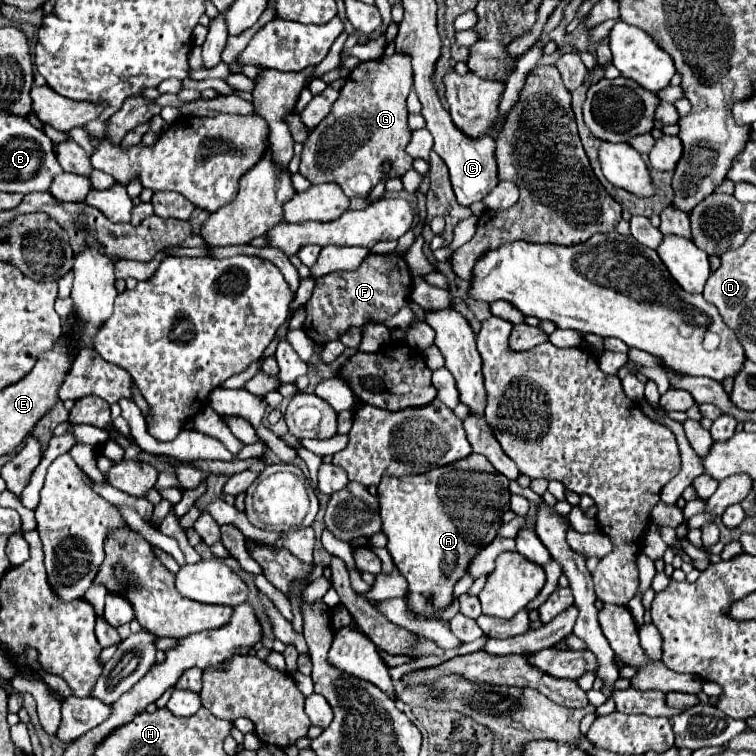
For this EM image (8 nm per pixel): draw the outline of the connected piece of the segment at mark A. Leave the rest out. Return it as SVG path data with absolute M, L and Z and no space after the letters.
M453 466L433 468L425 474L415 476L383 476L377 486L377 496L381 504L381 520L383 532L387 536L387 550L397 566L397 570L409 582L407 604L415 614L423 614L431 618L433 608L441 608L451 604L453 586L465 574L465 564L485 546L489 540L497 536L501 528L501 514L509 504L509 480L501 474L485 474L473 470L455 470Z

